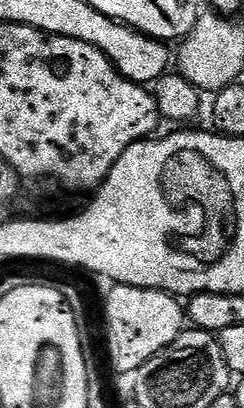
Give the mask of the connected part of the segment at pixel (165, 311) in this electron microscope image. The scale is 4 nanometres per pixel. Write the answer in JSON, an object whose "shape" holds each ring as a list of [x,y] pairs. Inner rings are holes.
{"shape":[[[115,284],[107,296],[107,356],[119,372],[134,374],[185,330],[185,308],[169,292]]]}

